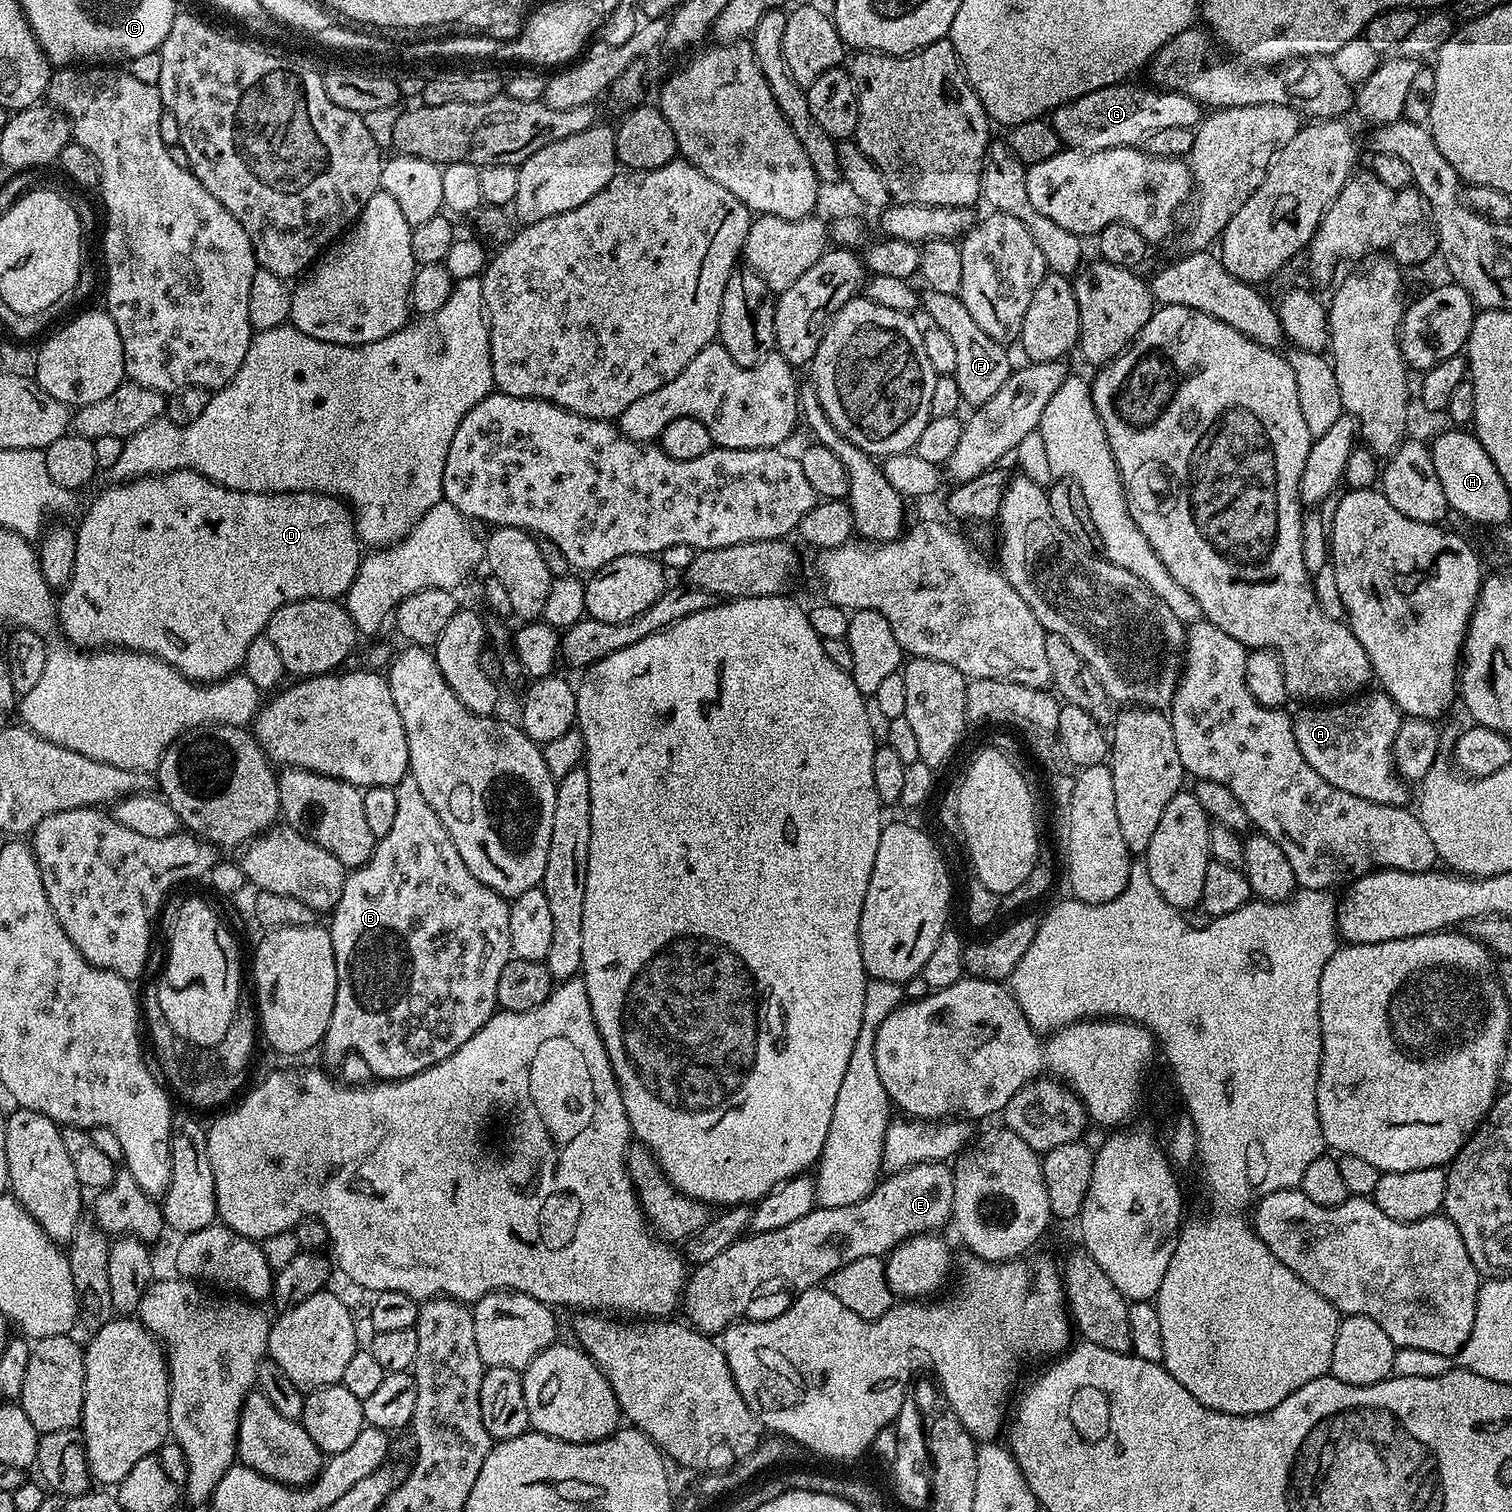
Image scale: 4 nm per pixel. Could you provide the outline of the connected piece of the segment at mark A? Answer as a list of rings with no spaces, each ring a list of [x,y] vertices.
[[[1383,690],[1368,691],[1361,691],[1339,702],[1324,702],[1319,706],[1300,706],[1292,716],[1294,742],[1298,742],[1298,750],[1302,750],[1302,758],[1306,758],[1306,762],[1310,762],[1310,766],[1314,766],[1314,770],[1318,770],[1318,774],[1326,778],[1326,782],[1330,782],[1330,786],[1338,786],[1338,790],[1346,790],[1346,794],[1354,794],[1370,802],[1404,806],[1409,803],[1409,785],[1398,775],[1394,763],[1396,735],[1402,723],[1402,713]]]

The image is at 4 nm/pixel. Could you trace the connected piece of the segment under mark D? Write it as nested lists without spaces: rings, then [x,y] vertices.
[[[165,472],[163,474],[153,474],[141,476],[135,480],[127,482],[116,482],[105,492],[100,492],[92,500],[92,505],[88,508],[88,513],[80,520],[80,525],[75,525],[76,553],[74,554],[73,572],[71,580],[64,585],[58,596],[58,628],[63,639],[69,644],[81,650],[127,650],[130,652],[146,652],[149,656],[156,656],[159,660],[164,660],[171,668],[180,672],[187,680],[197,684],[215,684],[218,680],[224,680],[227,676],[239,673],[244,667],[246,650],[250,647],[250,642],[258,638],[267,629],[272,615],[281,608],[283,604],[293,604],[296,600],[336,600],[347,593],[348,587],[354,582],[358,561],[362,556],[362,548],[358,543],[356,535],[356,521],[350,511],[349,505],[345,501],[322,492],[236,492],[233,488],[224,488],[221,484],[215,484],[213,480],[206,479],[197,472]]]

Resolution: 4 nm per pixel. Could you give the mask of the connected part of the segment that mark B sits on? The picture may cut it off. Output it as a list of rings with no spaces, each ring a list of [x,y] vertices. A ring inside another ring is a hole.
[[[410,774],[403,776],[400,783],[395,785],[395,789],[398,798],[398,814],[394,817],[394,826],[390,828],[390,834],[377,839],[372,858],[363,868],[351,869],[345,875],[342,898],[338,900],[336,907],[330,913],[330,919],[332,919],[330,931],[336,959],[336,997],[330,1026],[322,1041],[326,1059],[339,1062],[343,1060],[347,1052],[357,1052],[366,1058],[373,1077],[384,1082],[404,1080],[407,1076],[418,1074],[450,1058],[454,1050],[470,1042],[470,1038],[478,1034],[478,1030],[482,1030],[484,1023],[497,1011],[498,977],[508,961],[513,959],[509,901],[499,896],[494,890],[490,890],[490,886],[478,882],[478,878],[474,878],[474,874],[466,870],[466,862],[462,862],[462,854],[458,854],[458,846],[454,846],[446,826],[442,826],[438,814],[434,814],[434,806],[426,802],[422,789],[418,787],[418,782],[414,782]]]

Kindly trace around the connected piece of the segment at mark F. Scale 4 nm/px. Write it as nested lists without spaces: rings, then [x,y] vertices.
[[[928,288],[922,296],[922,312],[929,316],[931,323],[945,332],[954,341],[956,355],[956,374],[958,390],[962,390],[962,401],[965,405],[979,406],[990,402],[998,390],[1006,382],[1006,378],[1014,371],[1014,363],[1001,341],[990,338],[978,322],[970,315],[970,310],[960,301],[957,294],[942,294],[938,290]]]

